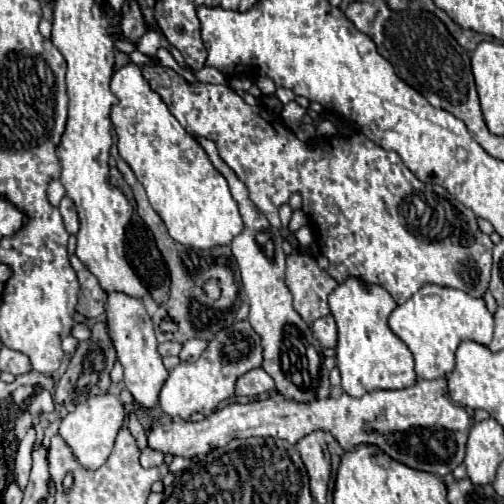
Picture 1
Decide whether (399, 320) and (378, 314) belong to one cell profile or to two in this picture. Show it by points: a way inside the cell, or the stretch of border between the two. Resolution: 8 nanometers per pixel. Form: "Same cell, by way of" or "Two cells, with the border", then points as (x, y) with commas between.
Two cells, with the border (397, 305), (388, 318), (388, 326), (412, 352), (417, 381)

